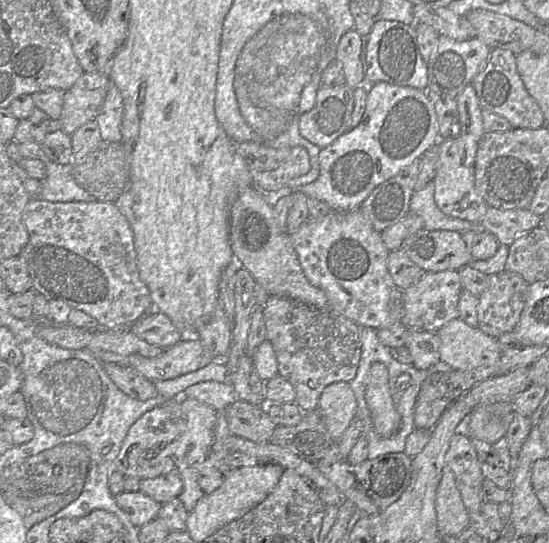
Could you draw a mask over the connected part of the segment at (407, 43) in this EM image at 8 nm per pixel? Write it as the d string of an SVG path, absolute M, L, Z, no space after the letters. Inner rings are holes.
M375 20L367 36L365 61L364 76L369 84L384 81L419 90L425 90L428 87L427 63L420 54L414 26L397 21Z

